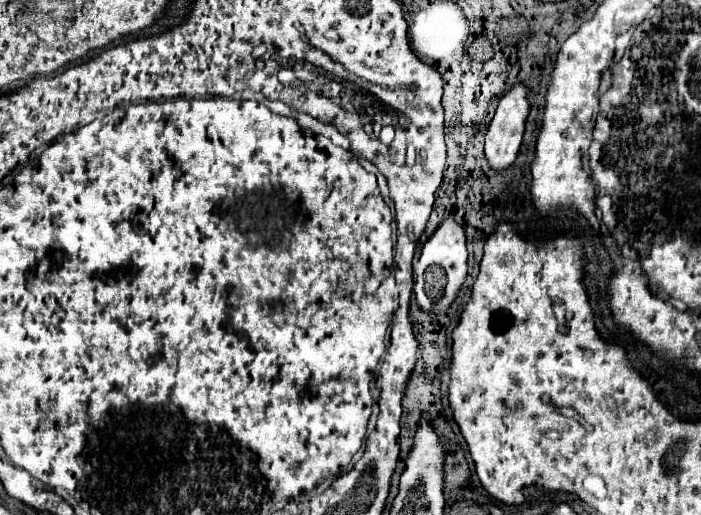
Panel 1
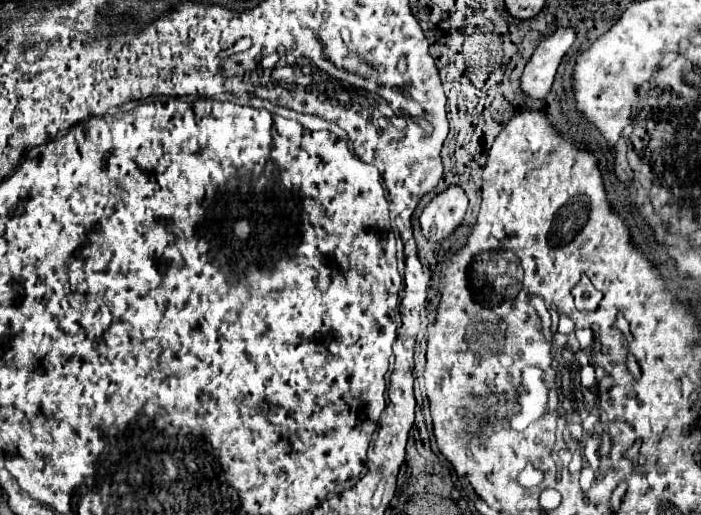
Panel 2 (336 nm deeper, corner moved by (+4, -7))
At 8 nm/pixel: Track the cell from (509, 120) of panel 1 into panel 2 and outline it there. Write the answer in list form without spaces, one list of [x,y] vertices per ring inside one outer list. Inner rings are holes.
[[[561,27],[551,37],[539,43],[539,47],[535,49],[533,57],[529,59],[521,75],[523,97],[539,99],[539,101],[547,97],[553,85],[557,67],[563,55],[567,53],[567,49],[573,45],[573,41],[575,41],[575,31],[571,27]]]

